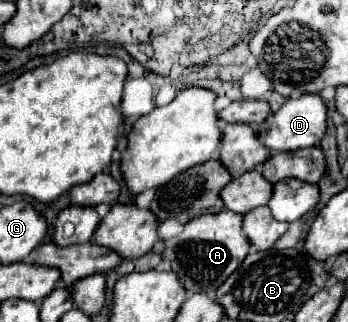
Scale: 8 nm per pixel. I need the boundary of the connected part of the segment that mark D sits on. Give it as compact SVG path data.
M307 93L299 99L289 99L277 113L273 113L261 127L259 137L271 151L295 151L319 145L327 131L327 105L315 93Z

